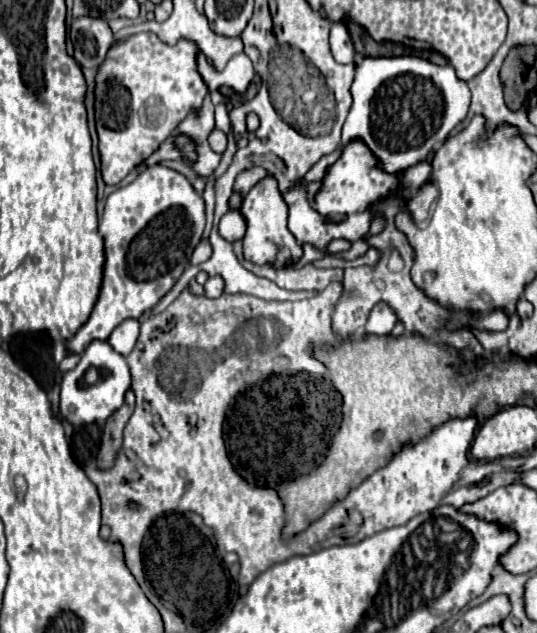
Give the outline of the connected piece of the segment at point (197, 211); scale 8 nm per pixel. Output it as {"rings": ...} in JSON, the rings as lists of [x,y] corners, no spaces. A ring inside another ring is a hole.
{"rings":[[[160,164],[148,166],[144,172],[138,174],[134,182],[112,192],[106,200],[102,222],[98,226],[98,234],[104,238],[104,270],[102,270],[100,294],[98,294],[98,300],[94,304],[90,318],[68,340],[66,344],[68,352],[80,354],[92,340],[108,340],[108,336],[120,322],[124,322],[126,318],[140,318],[146,310],[154,308],[160,302],[160,298],[166,292],[170,292],[174,282],[180,278],[180,274],[188,266],[190,256],[202,238],[202,232],[204,232],[204,200],[186,180],[186,176],[182,176],[180,172],[172,168],[166,168]],[[138,234],[140,234],[140,242],[136,244],[138,256],[136,256],[136,264],[130,266],[126,254],[128,254],[132,240]]]}

